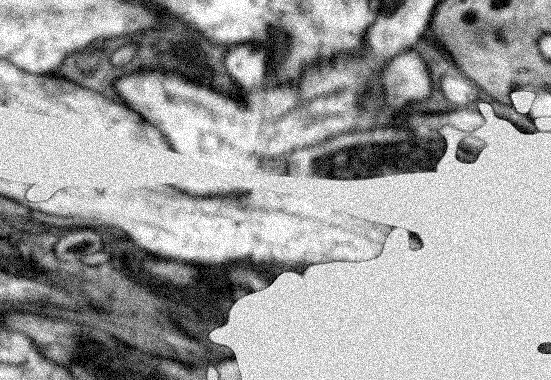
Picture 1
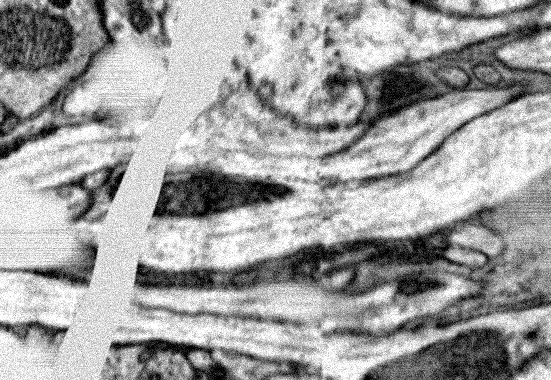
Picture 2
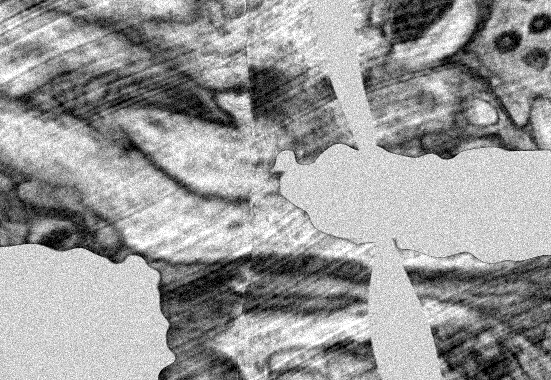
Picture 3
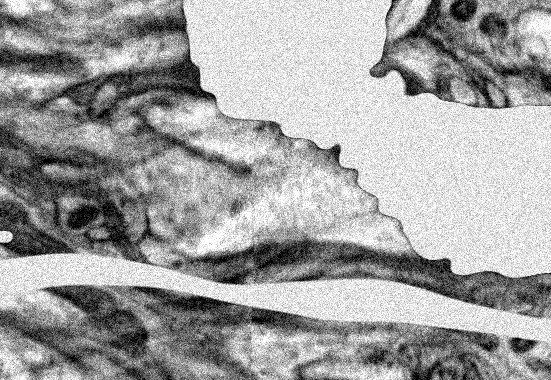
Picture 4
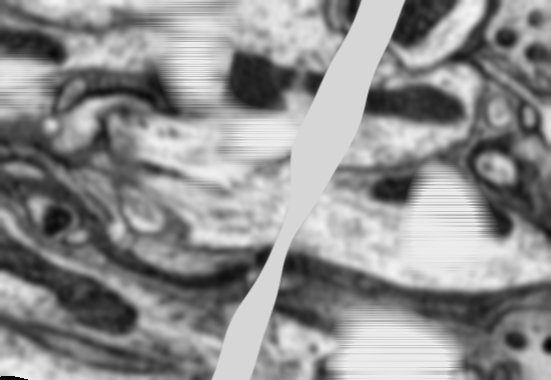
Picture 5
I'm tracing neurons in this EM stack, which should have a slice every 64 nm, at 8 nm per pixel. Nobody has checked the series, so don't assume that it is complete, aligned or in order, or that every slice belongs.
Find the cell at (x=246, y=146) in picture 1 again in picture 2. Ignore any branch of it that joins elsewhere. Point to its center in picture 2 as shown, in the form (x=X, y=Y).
(x=395, y=145)

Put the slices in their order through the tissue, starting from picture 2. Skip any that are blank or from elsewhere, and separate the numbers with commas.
2, 1, 3, 4, 5

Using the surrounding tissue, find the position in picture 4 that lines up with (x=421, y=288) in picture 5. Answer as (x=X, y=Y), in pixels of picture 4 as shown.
(x=395, y=255)

